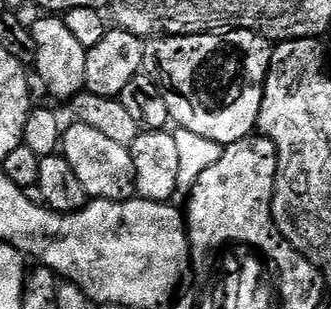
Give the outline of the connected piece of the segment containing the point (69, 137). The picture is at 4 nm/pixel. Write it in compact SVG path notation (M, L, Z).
M73 121L71 125L72 127L69 130L67 127L62 134L62 157L74 170L74 176L78 176L82 188L86 188L89 199L125 202L128 198L137 197L131 149L117 144L87 124Z

